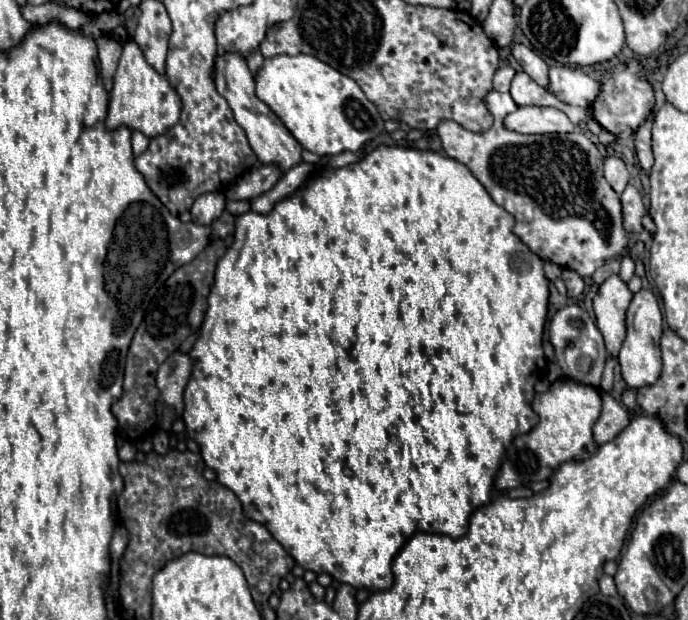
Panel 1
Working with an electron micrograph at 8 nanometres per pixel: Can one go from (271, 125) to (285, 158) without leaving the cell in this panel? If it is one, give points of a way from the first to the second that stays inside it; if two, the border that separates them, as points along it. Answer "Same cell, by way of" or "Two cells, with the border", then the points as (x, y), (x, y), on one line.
Same cell, by way of (281, 149)

